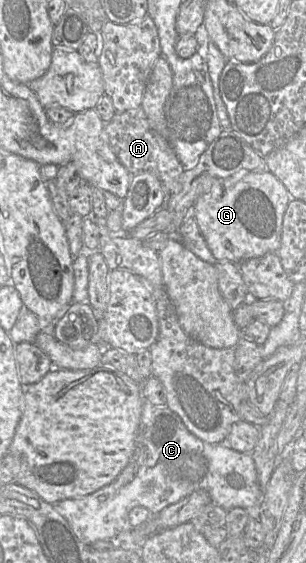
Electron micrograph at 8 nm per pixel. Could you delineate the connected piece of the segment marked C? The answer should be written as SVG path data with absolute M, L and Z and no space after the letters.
M143 399L133 452L119 475L111 483L89 495L64 499L52 505L69 522L78 539L91 545L97 541L111 539L118 533L133 528L128 520L132 508L143 506L155 515L198 490L206 491L212 503L227 511L235 507L249 509L258 506L263 495L251 453L235 451L225 443L205 442L192 434L181 418L167 406L155 406L147 399Z

